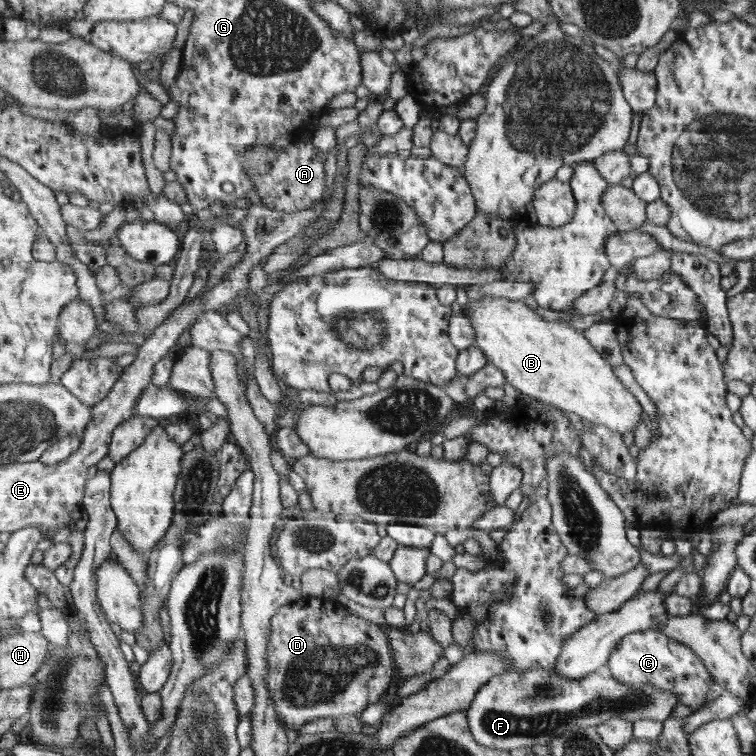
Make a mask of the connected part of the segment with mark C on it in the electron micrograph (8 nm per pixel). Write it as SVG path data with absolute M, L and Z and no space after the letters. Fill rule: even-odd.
M645 629L623 637L619 646L613 650L605 672L613 675L618 682L627 687L655 687L671 690L679 696L679 702L699 711L705 706L707 696L713 688L714 675L706 663L687 645L667 637L663 631Z

